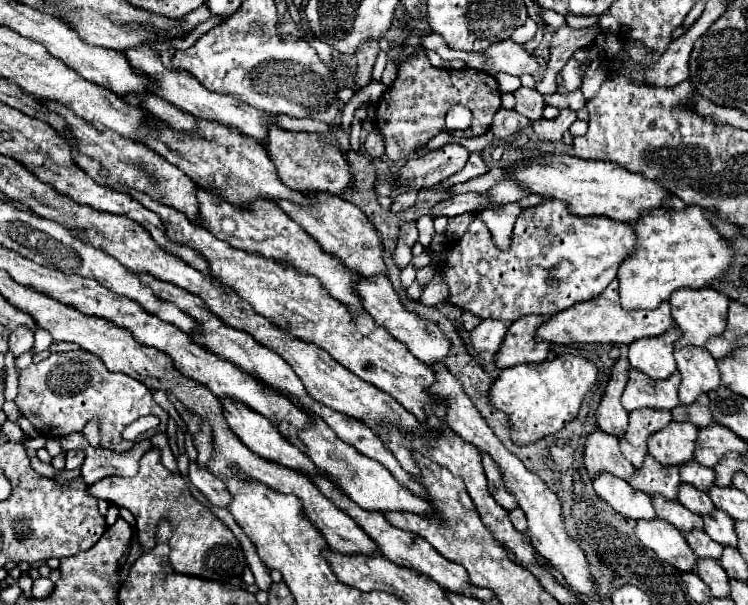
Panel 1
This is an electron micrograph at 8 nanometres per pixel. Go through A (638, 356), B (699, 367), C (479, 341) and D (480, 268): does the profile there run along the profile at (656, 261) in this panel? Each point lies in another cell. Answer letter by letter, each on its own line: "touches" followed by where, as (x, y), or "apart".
A: apart
B: apart
C: apart
D: touches (629, 254)

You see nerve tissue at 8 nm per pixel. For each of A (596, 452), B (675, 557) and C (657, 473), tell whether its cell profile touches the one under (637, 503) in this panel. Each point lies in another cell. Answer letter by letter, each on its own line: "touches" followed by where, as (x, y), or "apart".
A: touches (610, 473)
B: touches (646, 519)
C: touches (638, 489)

